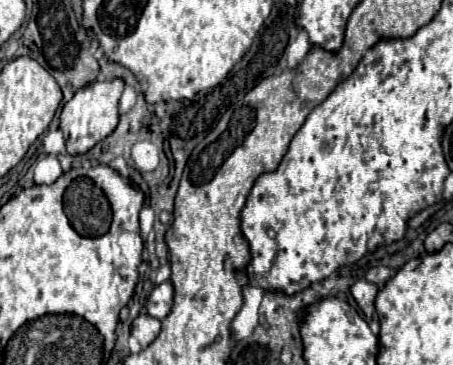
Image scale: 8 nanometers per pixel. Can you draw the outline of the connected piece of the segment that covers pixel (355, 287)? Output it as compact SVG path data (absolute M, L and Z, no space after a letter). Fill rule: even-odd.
M358 280L352 284L350 288L354 300L358 302L360 310L364 312L366 318L372 318L374 316L374 300L376 300L376 294L378 294L378 286L368 282L368 280Z

